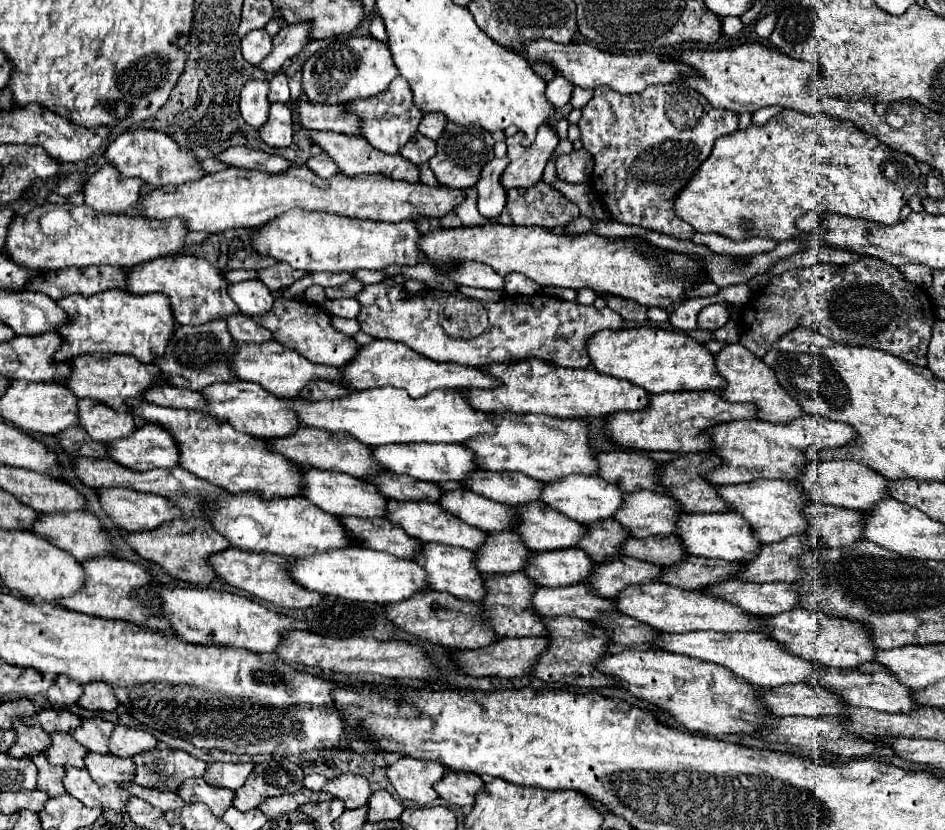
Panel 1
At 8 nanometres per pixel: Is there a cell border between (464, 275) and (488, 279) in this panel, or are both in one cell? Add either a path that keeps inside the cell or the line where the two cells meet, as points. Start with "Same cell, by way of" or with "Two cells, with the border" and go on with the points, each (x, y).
Same cell, by way of (481, 275)

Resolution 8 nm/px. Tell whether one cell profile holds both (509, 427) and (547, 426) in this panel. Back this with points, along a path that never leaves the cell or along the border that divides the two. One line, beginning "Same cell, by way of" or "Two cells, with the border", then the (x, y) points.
Same cell, by way of (535, 434)

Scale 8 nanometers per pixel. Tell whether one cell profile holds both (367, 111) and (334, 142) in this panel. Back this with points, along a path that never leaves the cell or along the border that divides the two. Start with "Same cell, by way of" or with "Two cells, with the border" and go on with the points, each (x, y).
Two cells, with the border (358, 134), (363, 139), (366, 139), (371, 147), (381, 151), (381, 153), (399, 153)

